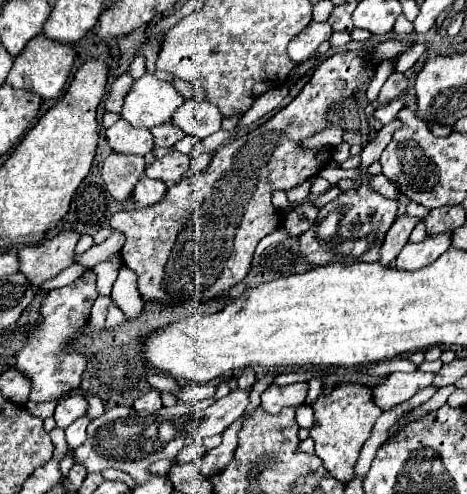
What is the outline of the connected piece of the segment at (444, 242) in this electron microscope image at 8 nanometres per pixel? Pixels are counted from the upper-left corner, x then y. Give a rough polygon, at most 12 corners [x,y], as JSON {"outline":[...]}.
{"outline":[[450,235],[408,241],[396,269],[422,269],[450,247]]}

